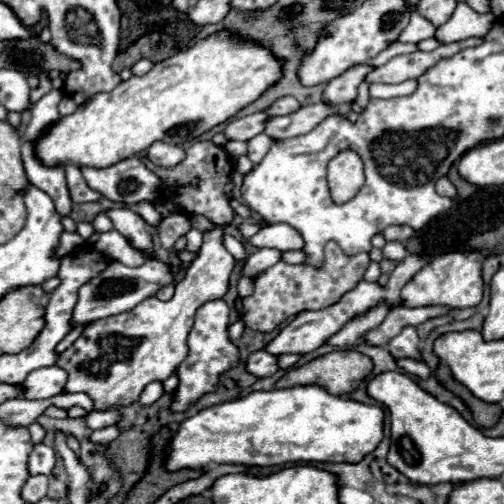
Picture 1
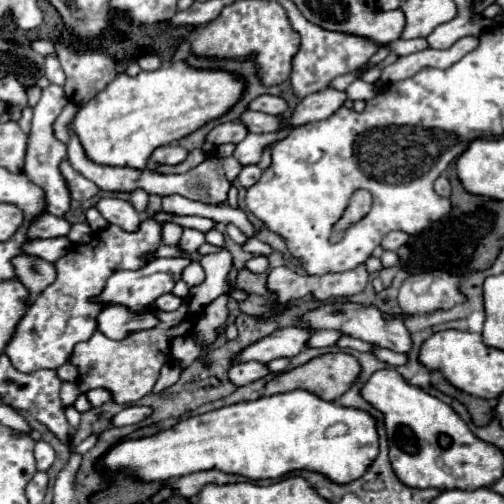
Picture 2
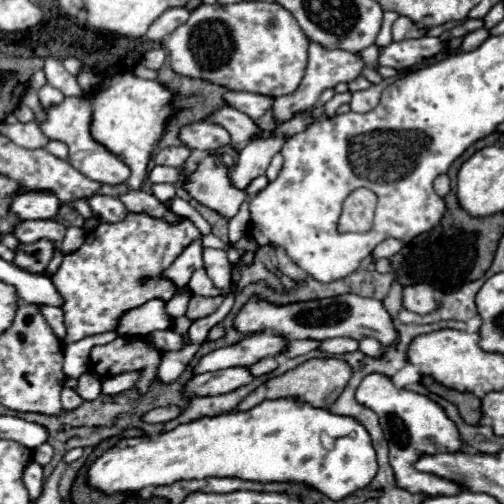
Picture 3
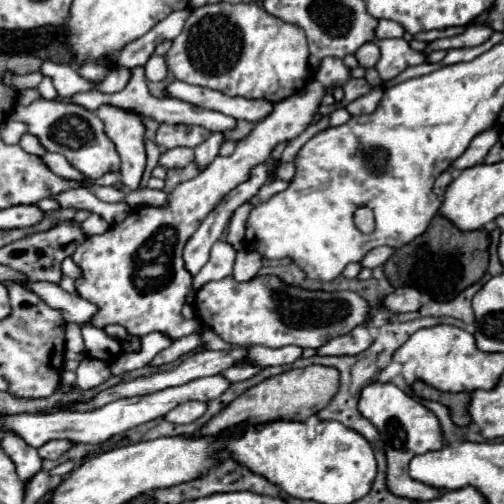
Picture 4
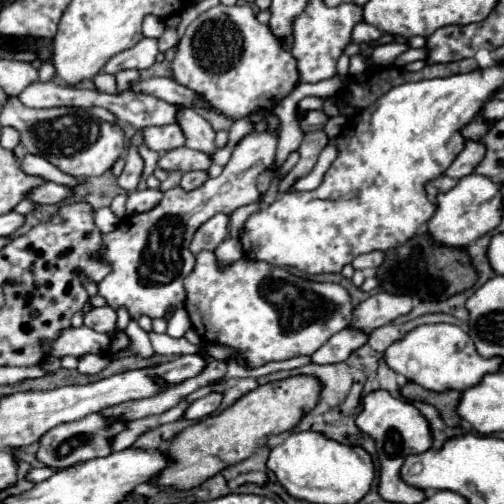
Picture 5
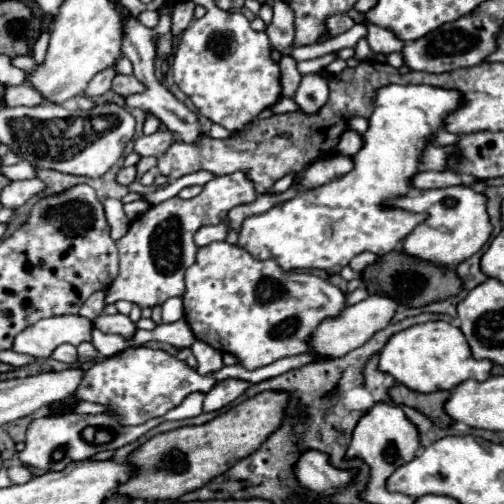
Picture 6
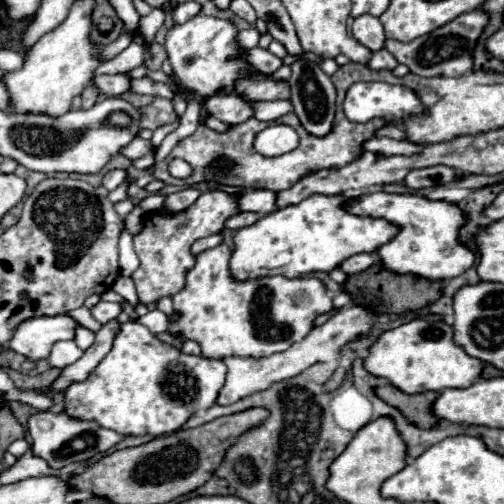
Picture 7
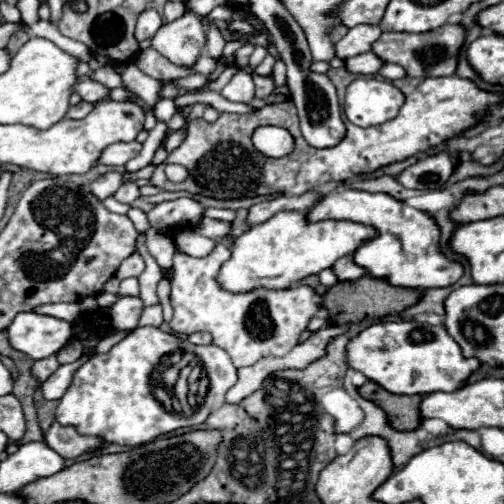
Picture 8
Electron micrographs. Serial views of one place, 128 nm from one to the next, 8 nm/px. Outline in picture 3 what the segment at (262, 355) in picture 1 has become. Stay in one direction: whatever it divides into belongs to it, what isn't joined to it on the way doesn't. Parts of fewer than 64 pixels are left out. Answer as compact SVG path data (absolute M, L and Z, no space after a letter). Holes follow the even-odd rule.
M244 366L240 368L226 368L218 372L206 372L194 376L186 384L186 396L218 396L232 392L240 386L246 386L254 380L252 372Z

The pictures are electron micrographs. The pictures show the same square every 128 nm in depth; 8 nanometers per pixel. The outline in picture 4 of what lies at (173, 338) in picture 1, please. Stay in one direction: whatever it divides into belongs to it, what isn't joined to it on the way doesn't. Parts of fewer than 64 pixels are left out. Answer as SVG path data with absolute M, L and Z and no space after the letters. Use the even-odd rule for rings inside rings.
M218 240L210 250L208 264L194 276L194 282L212 282L232 276L234 258L236 258L236 250L228 242ZM82 326L82 336L84 336L84 344L86 344L86 354L90 358L112 364L122 354L122 344L118 340L108 338L104 334L104 330L100 330L100 328Z

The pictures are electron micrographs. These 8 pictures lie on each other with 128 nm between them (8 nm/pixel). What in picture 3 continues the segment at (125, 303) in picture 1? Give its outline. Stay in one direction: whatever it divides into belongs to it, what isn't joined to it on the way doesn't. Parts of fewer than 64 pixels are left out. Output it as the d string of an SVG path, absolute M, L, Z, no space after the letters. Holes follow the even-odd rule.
M200 240L192 242L164 272L162 278L174 282L176 286L186 286L192 272L196 268L202 268L202 246Z

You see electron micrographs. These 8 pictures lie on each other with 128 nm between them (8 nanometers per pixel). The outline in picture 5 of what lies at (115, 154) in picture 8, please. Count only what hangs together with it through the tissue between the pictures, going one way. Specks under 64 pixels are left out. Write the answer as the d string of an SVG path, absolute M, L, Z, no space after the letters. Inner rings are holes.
M168 124L168 126L154 126L144 130L144 142L150 150L156 150L160 154L174 150L178 146L184 146L184 132L178 124Z

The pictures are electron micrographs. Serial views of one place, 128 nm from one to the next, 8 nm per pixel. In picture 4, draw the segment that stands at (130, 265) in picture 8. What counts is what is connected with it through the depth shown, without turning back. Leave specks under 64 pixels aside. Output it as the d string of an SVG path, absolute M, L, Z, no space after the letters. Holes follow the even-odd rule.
M92 214L88 220L84 220L82 224L80 224L80 230L84 232L84 234L88 234L88 236L92 236L92 234L102 234L102 232L106 232L110 228L110 224L102 218L102 216L96 216L96 214Z

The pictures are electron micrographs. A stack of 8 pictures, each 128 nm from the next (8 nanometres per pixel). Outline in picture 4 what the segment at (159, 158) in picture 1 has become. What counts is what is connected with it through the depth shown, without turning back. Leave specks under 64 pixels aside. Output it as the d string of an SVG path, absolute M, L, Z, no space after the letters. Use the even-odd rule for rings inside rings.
M172 148L172 150L162 152L160 166L164 166L164 168L184 168L192 160L194 160L192 148Z

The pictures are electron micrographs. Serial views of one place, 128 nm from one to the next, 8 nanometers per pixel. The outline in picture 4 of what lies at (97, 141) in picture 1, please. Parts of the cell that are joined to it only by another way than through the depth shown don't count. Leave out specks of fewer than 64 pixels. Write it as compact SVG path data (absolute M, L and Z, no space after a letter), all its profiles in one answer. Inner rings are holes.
M112 104L100 106L96 114L104 122L104 132L116 144L116 150L122 158L122 174L126 174L122 184L128 190L136 190L140 186L147 161L144 152L146 126L142 116L134 110L124 110Z

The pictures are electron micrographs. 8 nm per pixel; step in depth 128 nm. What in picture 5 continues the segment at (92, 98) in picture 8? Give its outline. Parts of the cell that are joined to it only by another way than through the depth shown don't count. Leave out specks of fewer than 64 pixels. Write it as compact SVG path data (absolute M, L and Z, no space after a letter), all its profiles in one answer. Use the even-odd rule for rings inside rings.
M150 78L150 80L140 80L138 84L132 84L132 90L136 92L146 92L152 94L164 102L180 104L186 108L204 108L204 110L214 110L210 102L202 96L192 92L190 88L178 84L172 78Z

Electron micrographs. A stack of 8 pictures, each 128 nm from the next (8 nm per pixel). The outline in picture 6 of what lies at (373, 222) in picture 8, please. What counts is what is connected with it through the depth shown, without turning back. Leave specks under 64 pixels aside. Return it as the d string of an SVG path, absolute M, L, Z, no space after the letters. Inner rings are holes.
M460 184L460 186L452 186L452 188L442 188L442 190L416 192L416 194L404 196L404 198L396 198L396 200L386 202L386 204L392 204L396 208L404 208L404 210L410 210L410 212L426 212L428 214L428 220L424 220L422 224L418 224L414 228L414 232L410 236L406 236L402 250L408 252L410 256L416 256L416 258L422 258L422 260L432 260L436 264L444 264L444 266L456 268L462 260L466 260L472 254L476 254L486 244L486 240L492 234L490 216L486 212L486 196L480 194L480 192L476 192L472 186L462 186Z

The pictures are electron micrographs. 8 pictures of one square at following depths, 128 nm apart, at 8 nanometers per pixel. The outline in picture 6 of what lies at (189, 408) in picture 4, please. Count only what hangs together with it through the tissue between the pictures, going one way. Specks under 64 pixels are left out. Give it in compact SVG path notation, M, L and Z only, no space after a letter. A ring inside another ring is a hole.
M222 380L218 382L204 398L202 404L202 412L216 412L224 406L228 406L230 402L234 402L250 384L242 382L242 380Z

